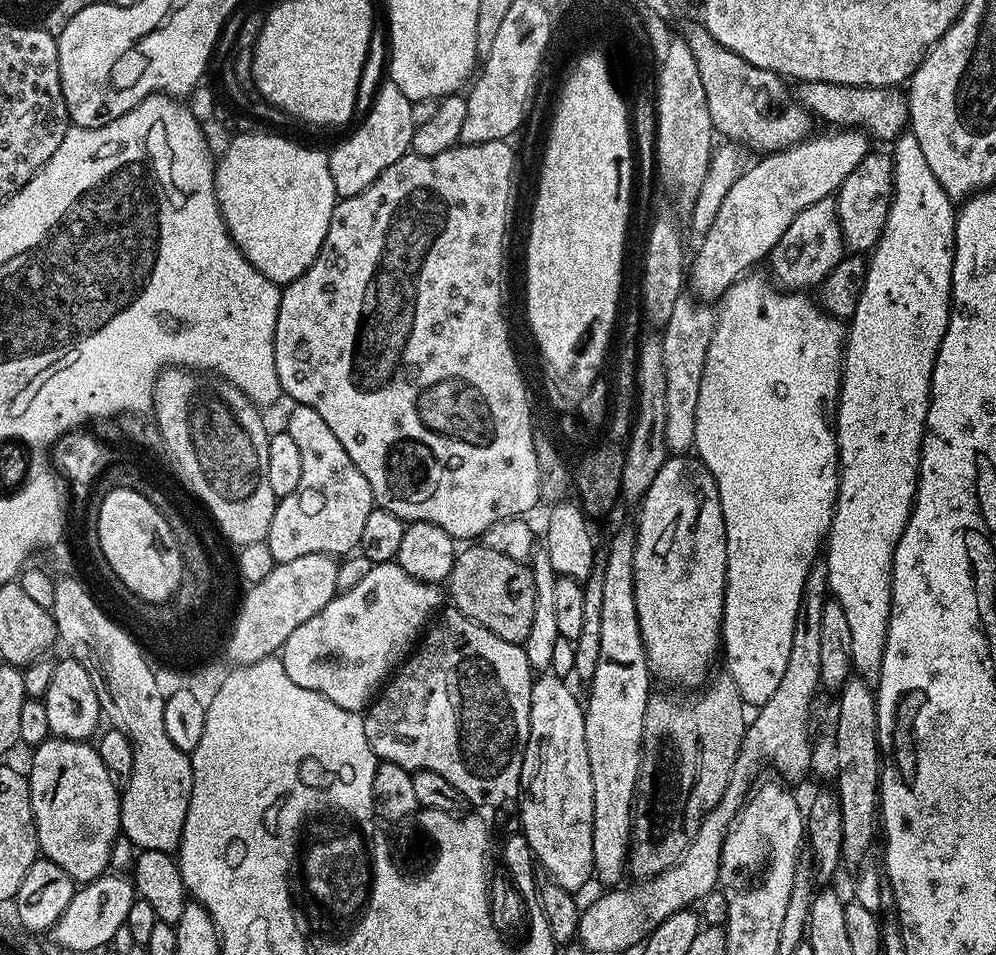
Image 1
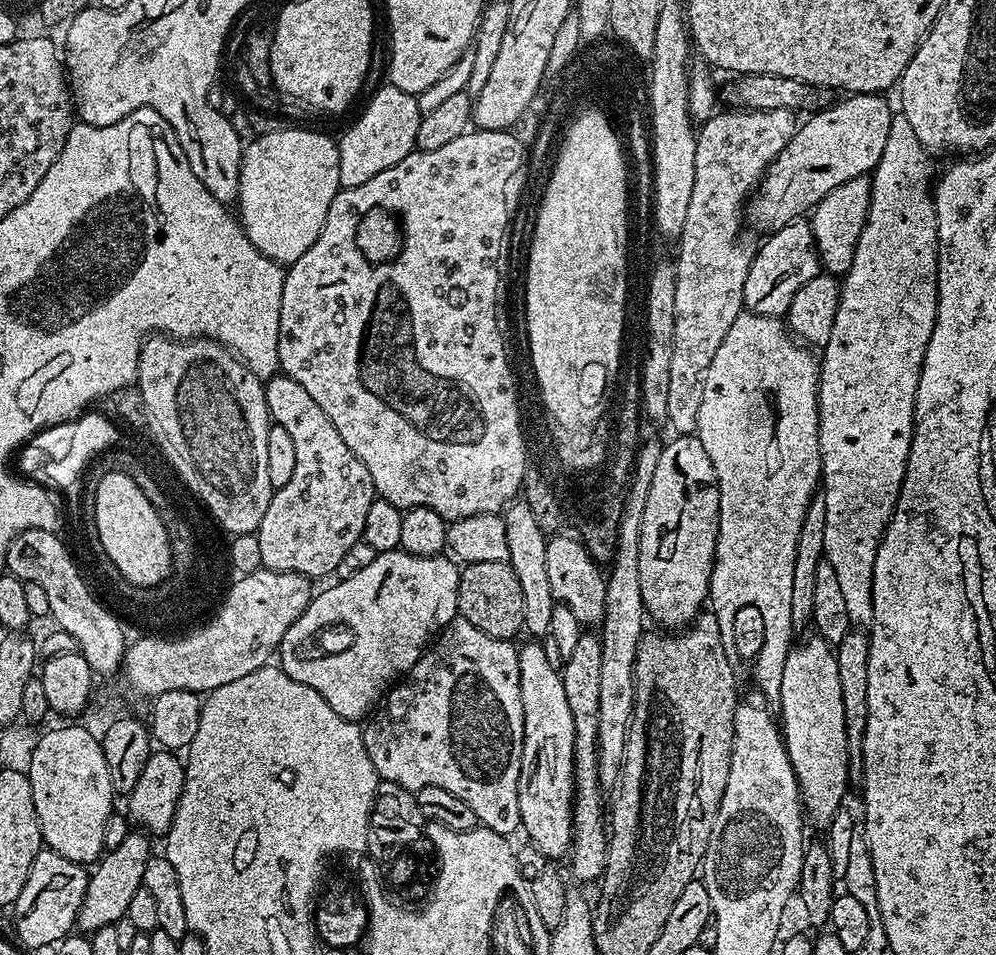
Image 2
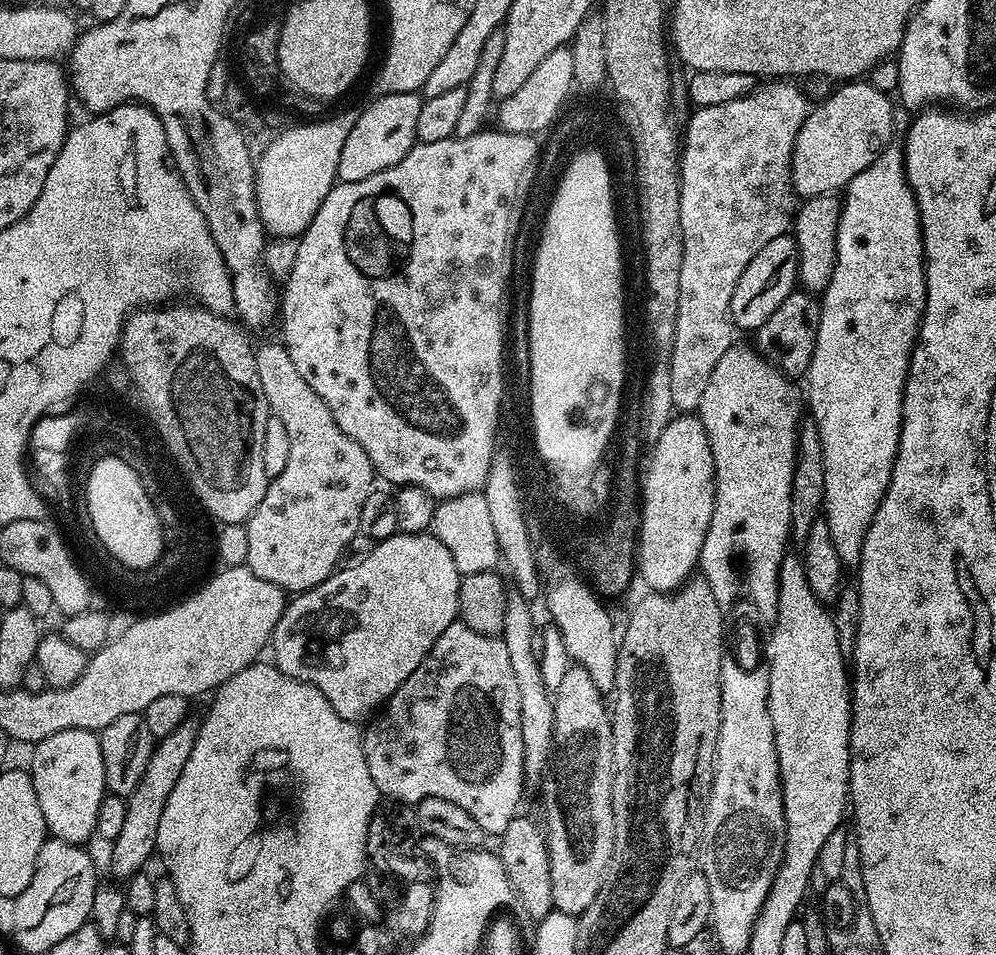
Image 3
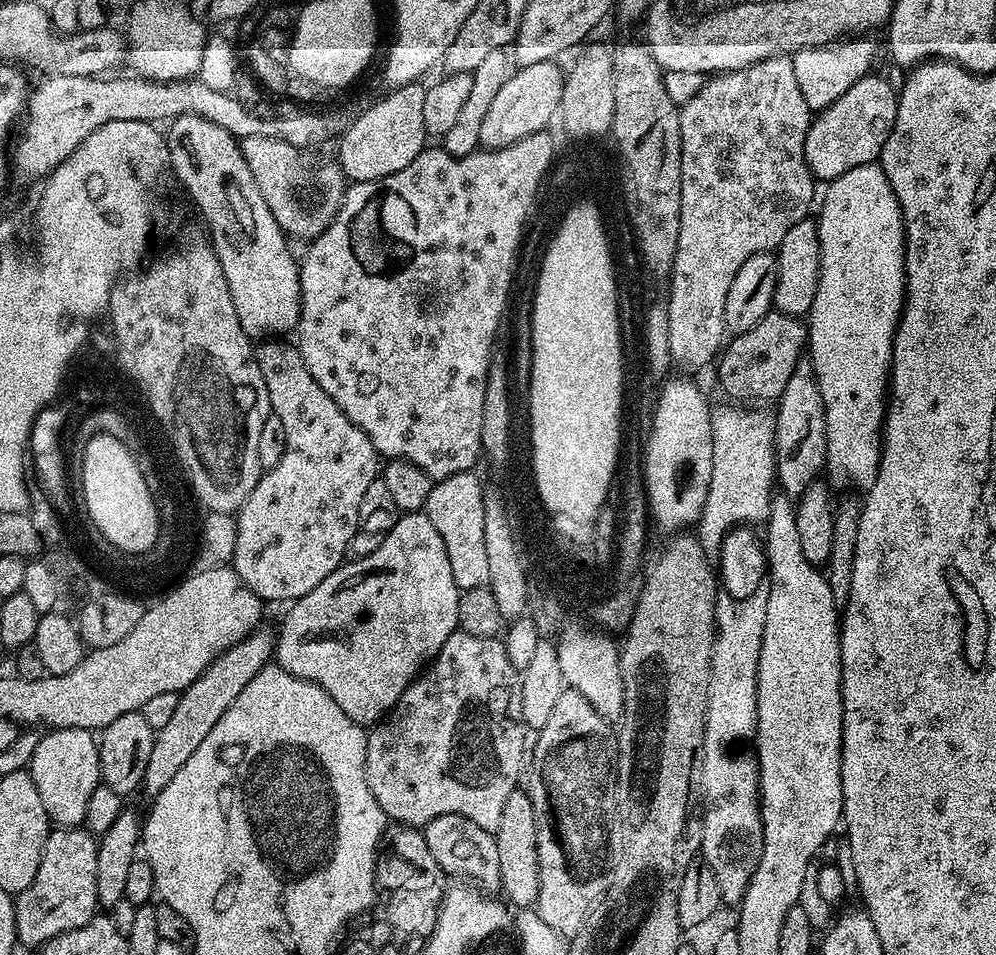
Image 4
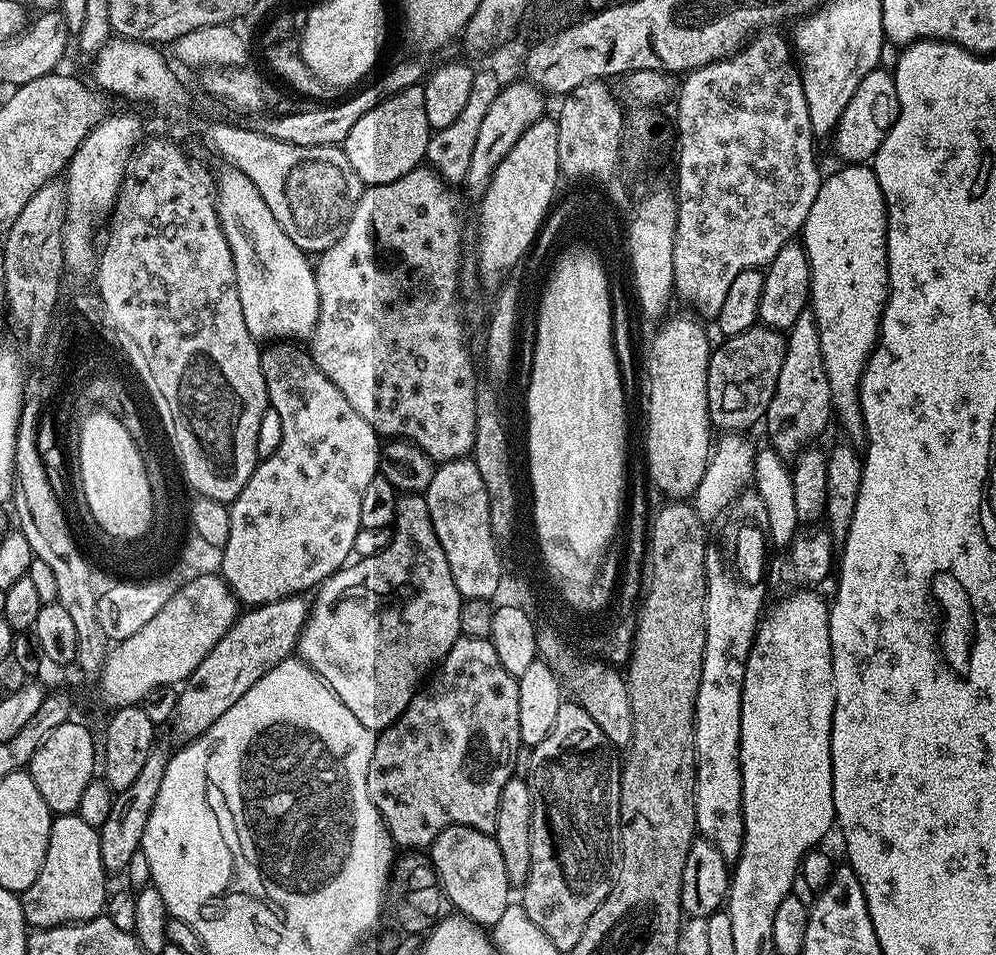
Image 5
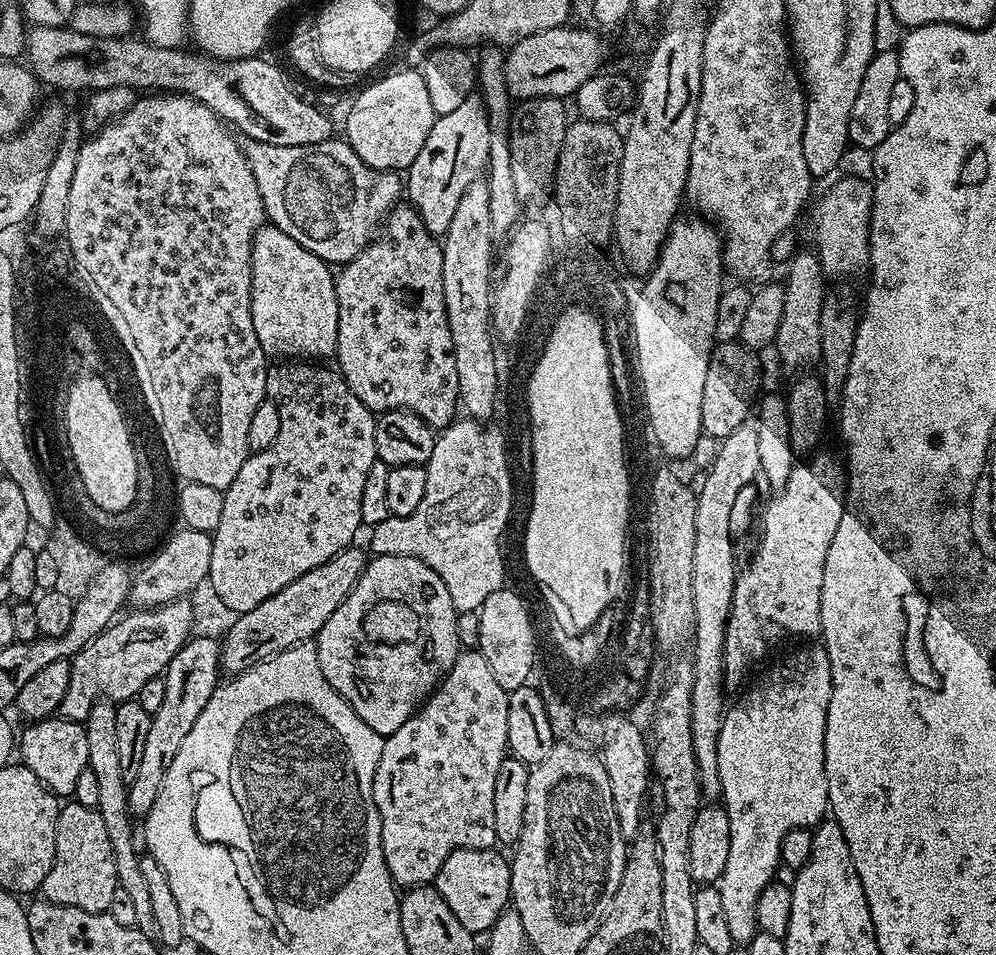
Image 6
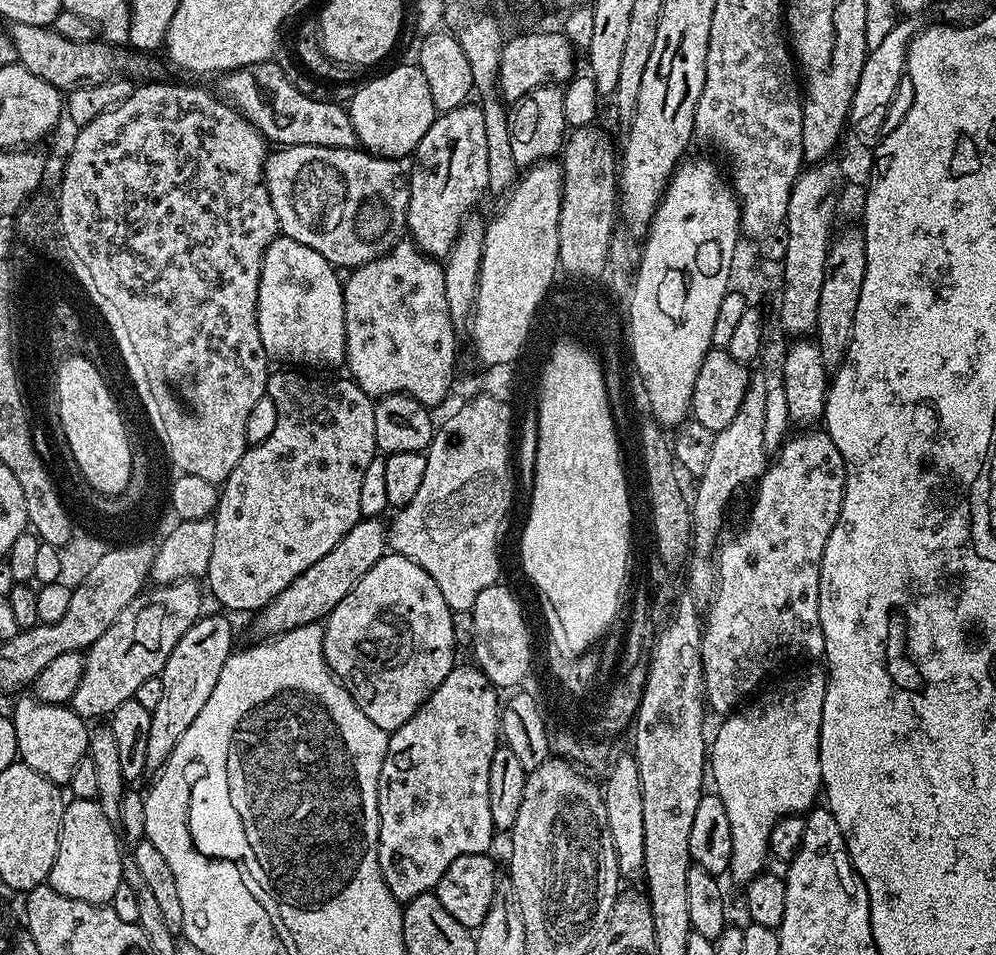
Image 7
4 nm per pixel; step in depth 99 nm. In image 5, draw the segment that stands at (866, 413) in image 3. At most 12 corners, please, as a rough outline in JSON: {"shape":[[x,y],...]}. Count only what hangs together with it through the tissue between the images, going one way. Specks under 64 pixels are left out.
{"shape":[[864,162],[820,182],[802,247],[837,413],[888,298],[888,211]]}

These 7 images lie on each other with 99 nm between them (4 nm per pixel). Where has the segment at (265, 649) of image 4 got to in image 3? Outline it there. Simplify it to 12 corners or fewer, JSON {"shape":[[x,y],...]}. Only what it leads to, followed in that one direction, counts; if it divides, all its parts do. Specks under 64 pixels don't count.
{"shape":[[200,720],[155,741],[110,844],[114,875],[139,873]]}

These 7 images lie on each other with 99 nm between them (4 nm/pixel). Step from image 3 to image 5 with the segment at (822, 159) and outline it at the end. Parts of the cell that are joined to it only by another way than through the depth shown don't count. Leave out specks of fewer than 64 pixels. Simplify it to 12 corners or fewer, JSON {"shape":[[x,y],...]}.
{"shape":[[896,77],[862,78],[835,130],[841,161],[871,161],[898,113]]}

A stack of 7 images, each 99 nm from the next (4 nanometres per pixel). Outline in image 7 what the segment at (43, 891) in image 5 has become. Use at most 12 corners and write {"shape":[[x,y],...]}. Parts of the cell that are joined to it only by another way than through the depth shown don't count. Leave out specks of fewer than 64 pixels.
{"shape":[[69,799],[47,883],[107,905],[124,879],[117,825]]}

